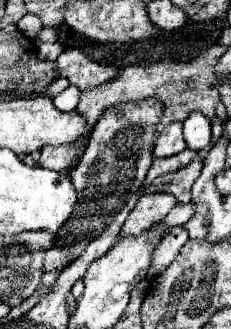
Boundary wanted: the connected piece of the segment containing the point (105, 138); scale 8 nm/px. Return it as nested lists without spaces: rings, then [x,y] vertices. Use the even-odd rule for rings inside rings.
[[[144,99],[140,103],[120,103],[100,115],[80,163],[70,171],[80,203],[76,203],[72,219],[68,219],[68,223],[64,223],[58,231],[56,245],[44,255],[44,271],[64,269],[72,263],[84,247],[96,239],[108,223],[112,223],[116,211],[120,211],[128,195],[140,189],[152,165],[152,137],[162,117],[162,109],[164,105],[158,99]]]

